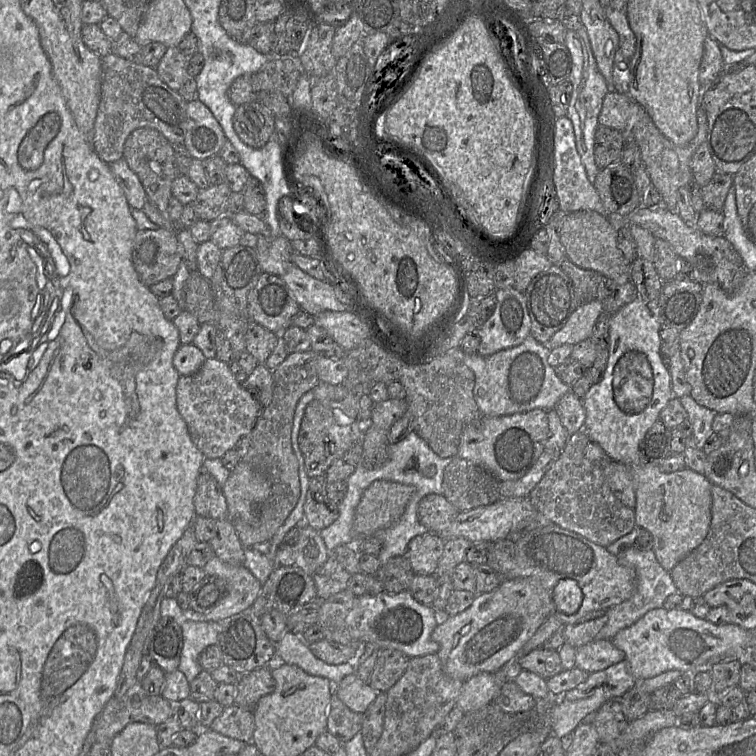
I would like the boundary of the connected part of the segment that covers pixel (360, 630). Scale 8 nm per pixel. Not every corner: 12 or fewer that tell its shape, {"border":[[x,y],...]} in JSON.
{"border":[[409,590],[358,596],[354,639],[413,658],[437,654],[440,620]]}

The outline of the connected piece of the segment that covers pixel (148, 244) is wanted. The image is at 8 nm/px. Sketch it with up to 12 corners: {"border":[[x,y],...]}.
{"border":[[172,228],[137,230],[132,262],[145,286],[183,260]]}

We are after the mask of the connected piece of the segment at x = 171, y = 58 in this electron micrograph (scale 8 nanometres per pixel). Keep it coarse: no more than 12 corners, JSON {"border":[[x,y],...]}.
{"border":[[168,47],[156,67],[178,91],[188,78],[189,58]]}

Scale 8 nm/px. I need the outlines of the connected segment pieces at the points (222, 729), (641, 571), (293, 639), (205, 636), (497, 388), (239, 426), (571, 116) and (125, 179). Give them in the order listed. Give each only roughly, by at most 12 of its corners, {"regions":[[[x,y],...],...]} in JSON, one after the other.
{"regions":[[[227,706],[209,729],[244,743],[255,730],[253,710]],[[640,527],[606,547],[635,570],[629,599],[606,610],[596,640],[612,640],[678,592],[654,551],[637,547]],[[286,630],[276,643],[277,659],[334,686],[355,673],[354,662],[327,664],[300,635]],[[188,609],[178,670],[190,683],[200,654],[218,642],[220,623]],[[530,334],[465,353],[481,415],[555,409],[571,386]],[[229,364],[180,376],[178,412],[205,458],[221,459],[262,411]],[[585,27],[566,30],[572,93],[566,117],[589,181],[608,85]],[[124,158],[108,165],[129,206],[142,210],[148,196]]]}

